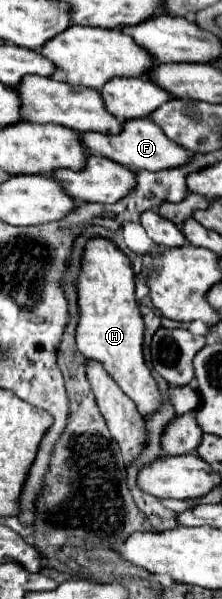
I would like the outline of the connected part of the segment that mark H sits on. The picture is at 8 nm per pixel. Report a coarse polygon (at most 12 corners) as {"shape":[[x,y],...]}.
{"shape":[[92,237],[76,279],[78,351],[142,415],[160,393],[142,355],[130,259]]}

